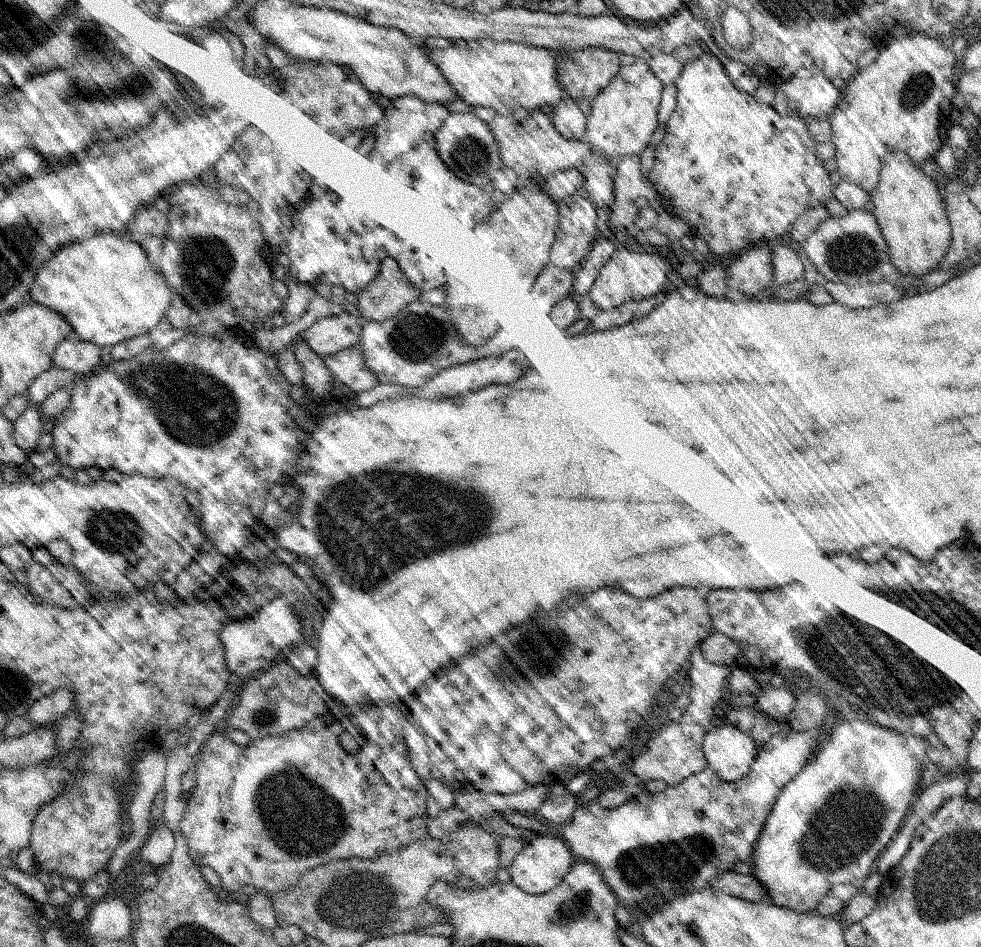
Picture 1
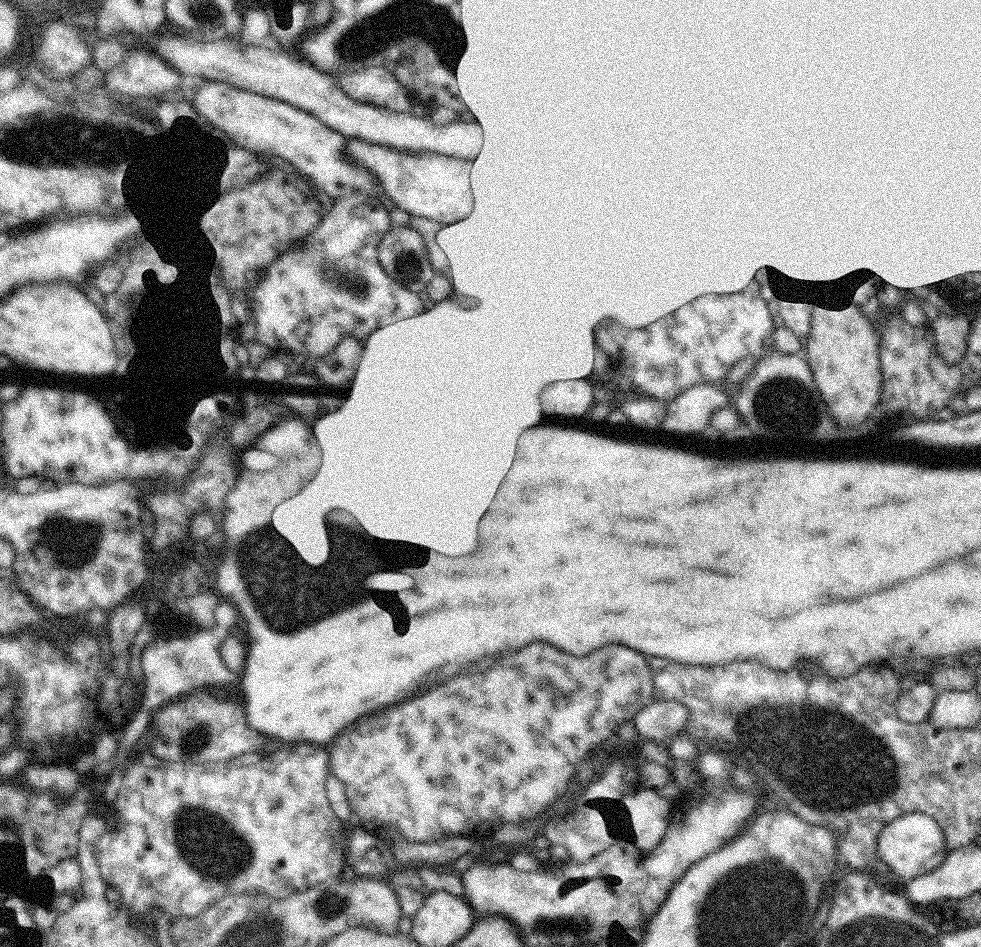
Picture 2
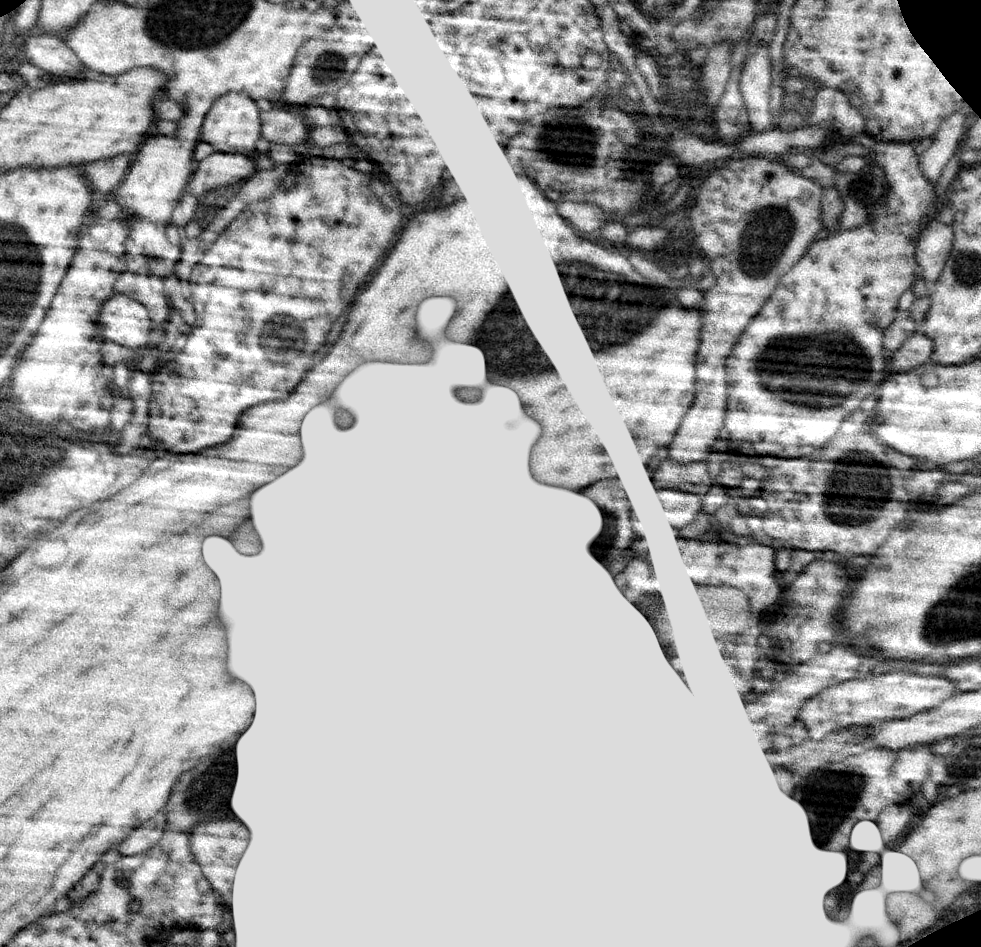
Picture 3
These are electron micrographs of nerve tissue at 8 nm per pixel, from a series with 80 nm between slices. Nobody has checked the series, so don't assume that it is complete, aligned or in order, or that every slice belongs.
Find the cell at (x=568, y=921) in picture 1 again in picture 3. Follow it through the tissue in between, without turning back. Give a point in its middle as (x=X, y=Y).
(x=209, y=33)

